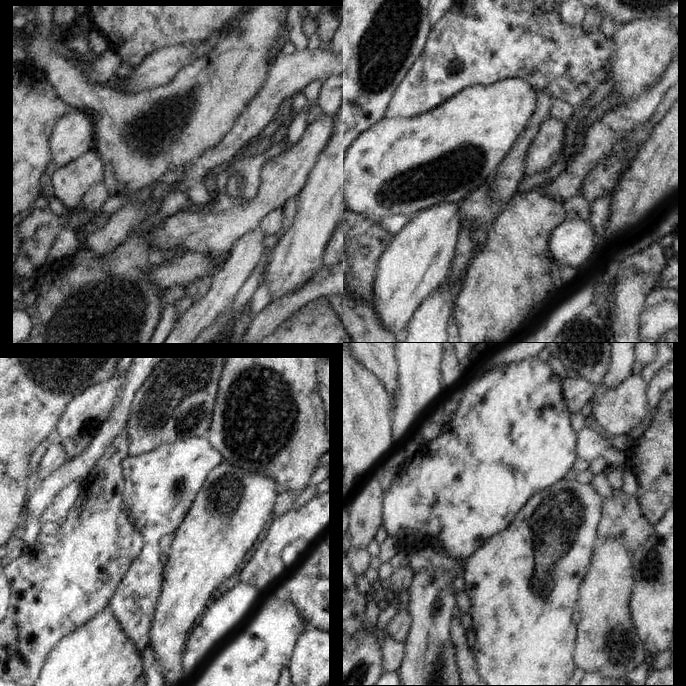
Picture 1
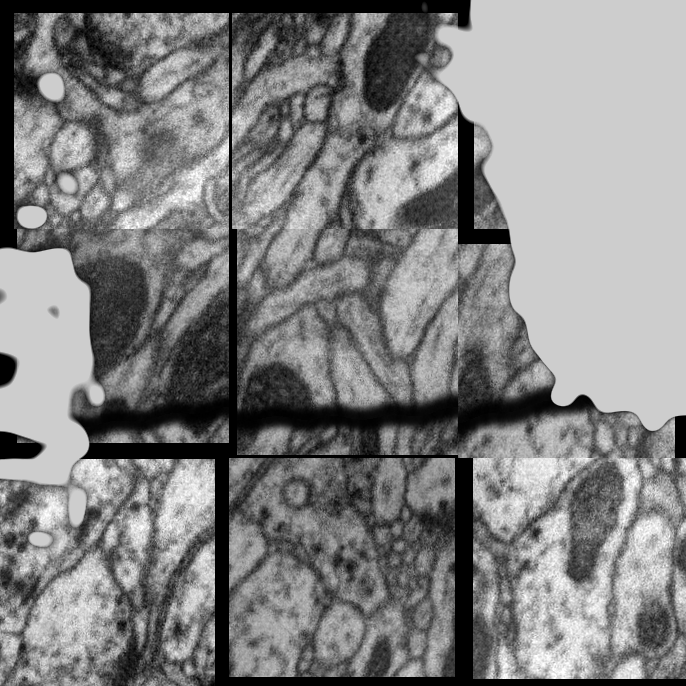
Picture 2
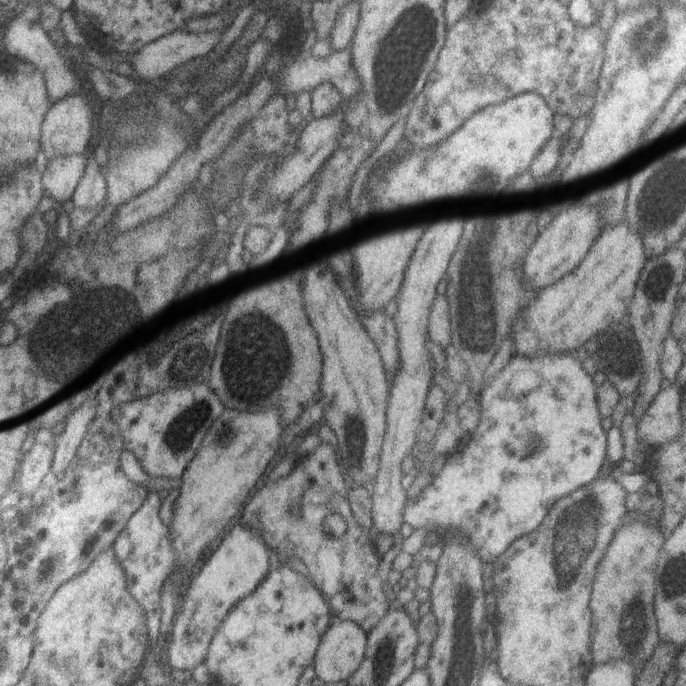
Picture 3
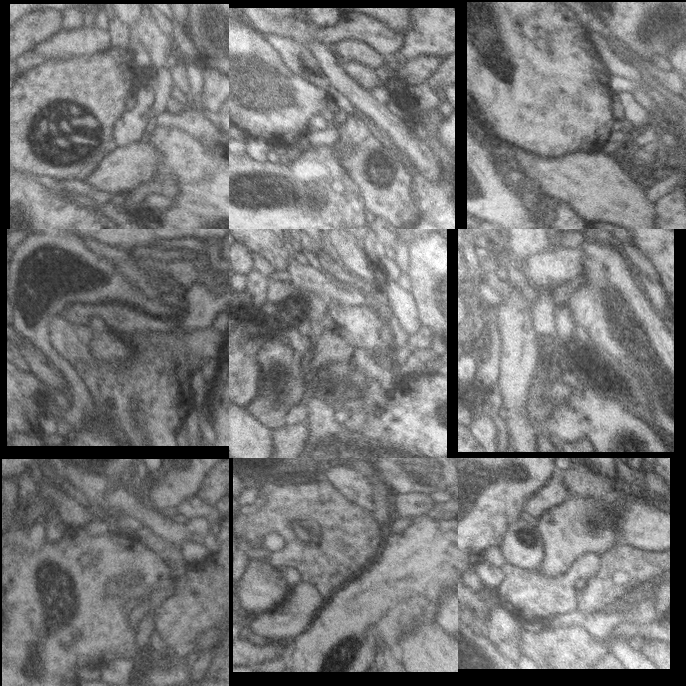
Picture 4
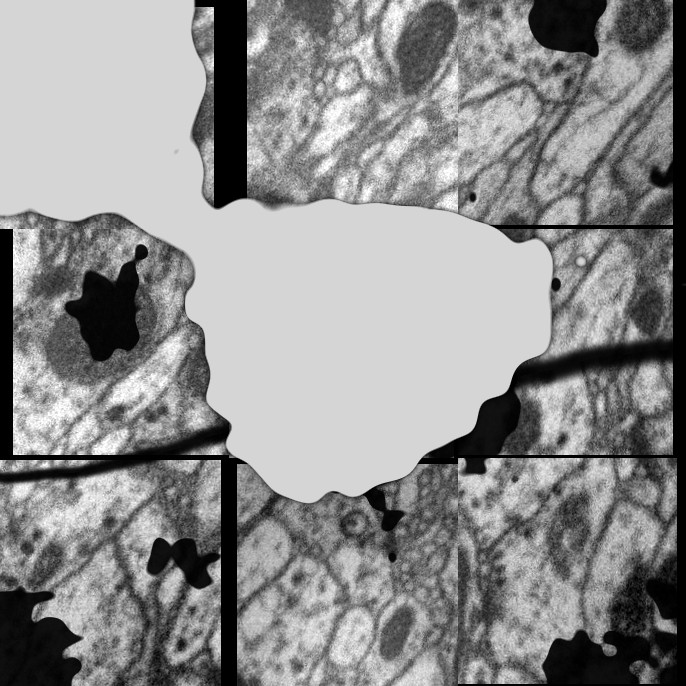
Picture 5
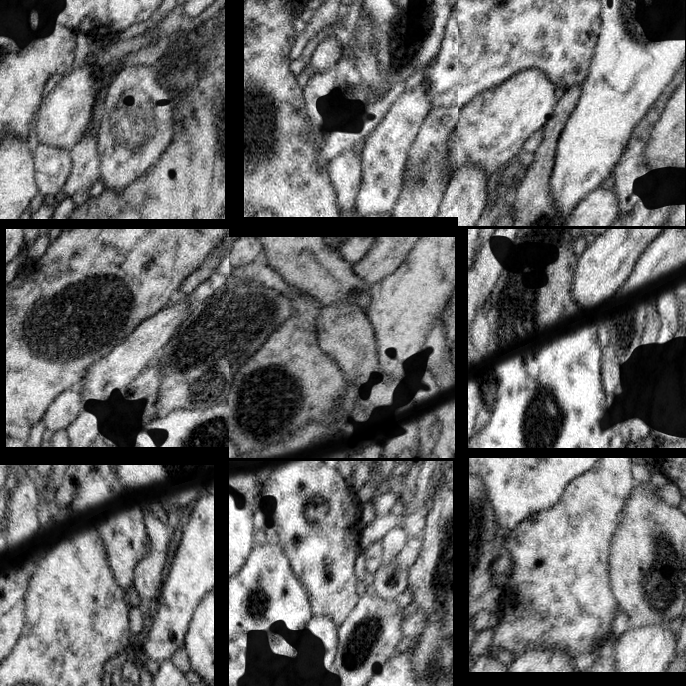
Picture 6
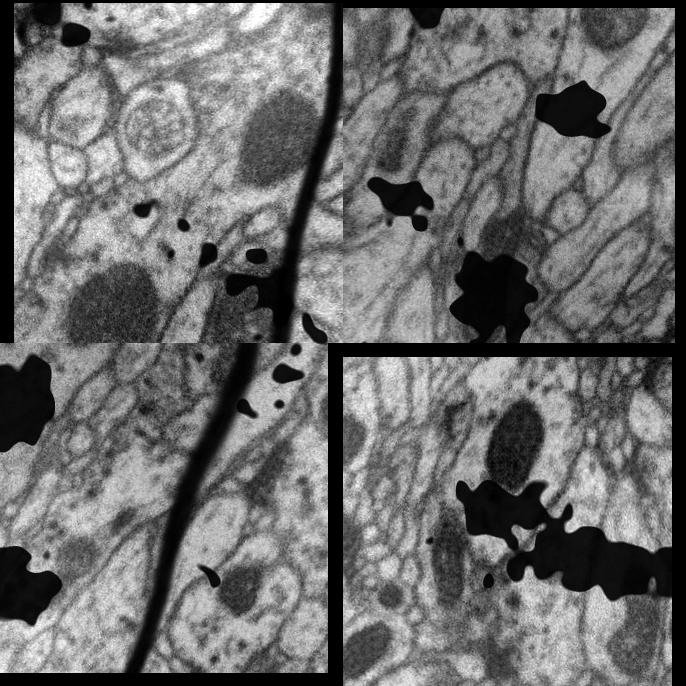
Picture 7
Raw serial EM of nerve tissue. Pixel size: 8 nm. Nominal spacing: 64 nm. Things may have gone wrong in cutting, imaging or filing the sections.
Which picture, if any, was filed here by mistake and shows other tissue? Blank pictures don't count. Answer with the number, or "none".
4

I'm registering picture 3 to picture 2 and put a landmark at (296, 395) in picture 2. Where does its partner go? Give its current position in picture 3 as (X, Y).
(275, 340)

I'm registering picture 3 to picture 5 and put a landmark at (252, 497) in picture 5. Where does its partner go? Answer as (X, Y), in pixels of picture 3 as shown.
(224, 497)

